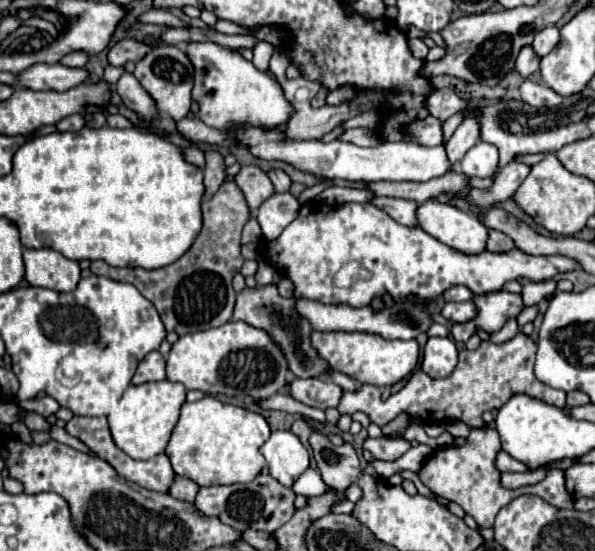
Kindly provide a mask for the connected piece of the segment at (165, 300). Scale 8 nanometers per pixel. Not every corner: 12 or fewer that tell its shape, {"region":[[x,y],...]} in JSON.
{"region":[[243,192],[203,202],[177,262],[91,272],[131,282],[179,336],[231,320],[243,266]]}

